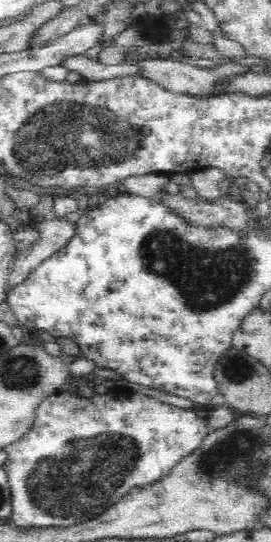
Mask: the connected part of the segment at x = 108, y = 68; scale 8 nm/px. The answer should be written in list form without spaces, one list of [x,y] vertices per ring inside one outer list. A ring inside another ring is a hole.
[[[84,54],[69,56],[59,65],[63,65],[69,71],[78,72],[82,79],[88,81],[101,81],[118,78],[119,76],[137,75],[141,74],[143,70],[143,67],[138,64],[101,64],[101,62],[86,57]]]

